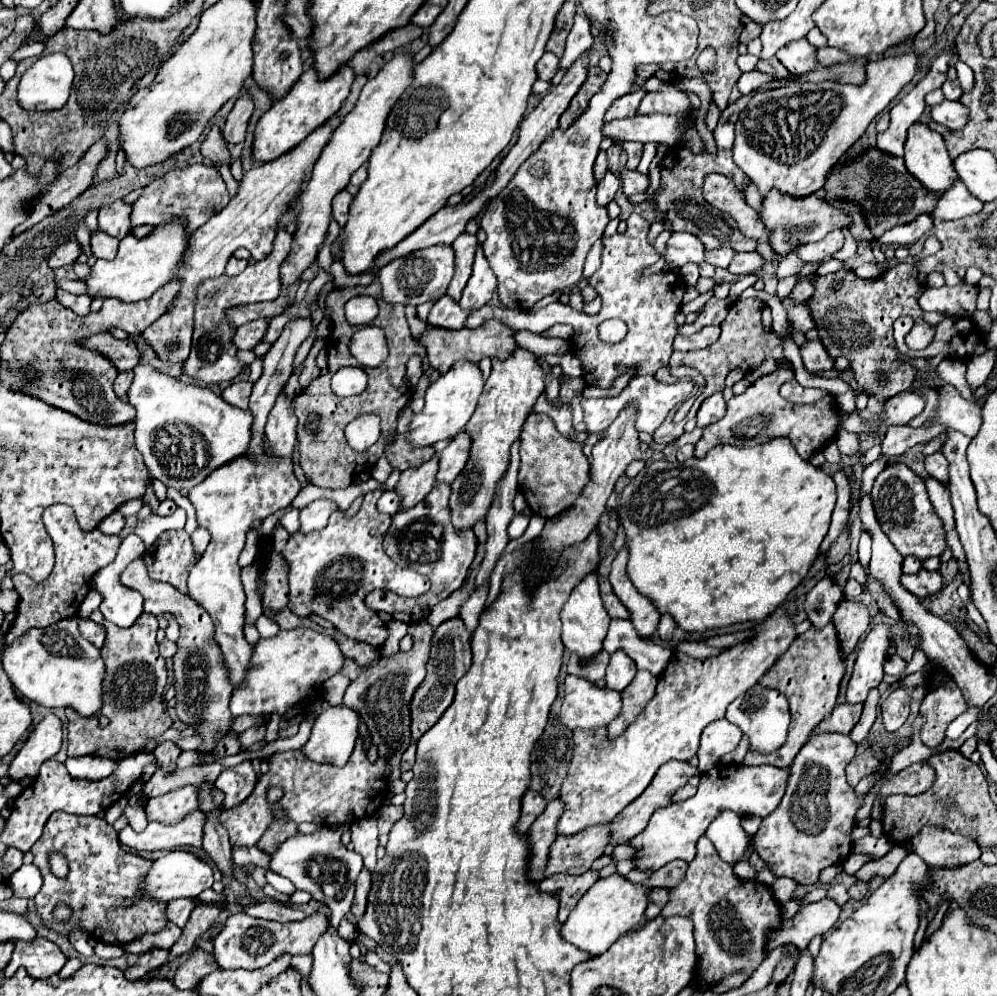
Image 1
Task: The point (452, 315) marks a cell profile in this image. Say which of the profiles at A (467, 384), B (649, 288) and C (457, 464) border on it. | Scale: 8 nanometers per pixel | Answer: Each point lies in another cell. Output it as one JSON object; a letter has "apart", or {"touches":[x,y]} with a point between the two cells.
{"A":"apart","B":{"touches":[466,317]},"C":"apart"}

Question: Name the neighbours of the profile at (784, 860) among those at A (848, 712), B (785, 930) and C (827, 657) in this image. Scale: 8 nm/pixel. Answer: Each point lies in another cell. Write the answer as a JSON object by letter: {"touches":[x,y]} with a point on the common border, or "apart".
{"A":{"touches":[831,732]},"B":"apart","C":{"touches":[799,750]}}

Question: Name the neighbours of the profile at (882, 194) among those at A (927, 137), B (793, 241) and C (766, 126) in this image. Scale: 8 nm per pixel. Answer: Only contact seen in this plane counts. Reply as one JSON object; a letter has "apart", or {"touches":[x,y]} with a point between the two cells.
{"A":{"touches":[918,178]},"B":{"touches":[827,198]},"C":{"touches":[827,175]}}

